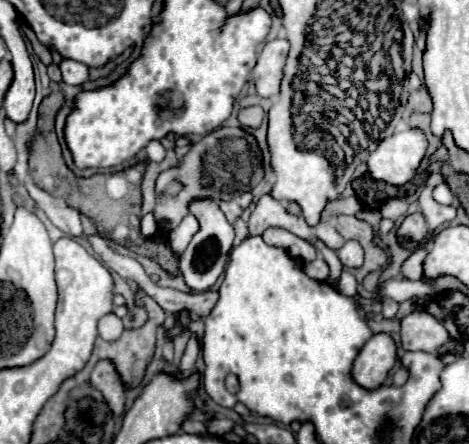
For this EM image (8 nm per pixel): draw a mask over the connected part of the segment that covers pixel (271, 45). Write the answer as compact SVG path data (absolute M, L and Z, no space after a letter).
M272 40L262 48L262 52L258 56L258 64L252 70L252 78L256 84L258 96L272 98L278 94L288 48L290 48L288 40Z

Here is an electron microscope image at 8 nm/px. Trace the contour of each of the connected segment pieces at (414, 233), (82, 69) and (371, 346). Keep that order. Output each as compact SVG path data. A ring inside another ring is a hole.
M412 214L412 216L408 216L408 218L402 222L400 230L398 230L398 238L400 238L400 242L402 242L404 246L414 246L414 242L422 240L424 236L426 236L426 222L424 222L424 216L422 216L422 214ZM406 236L410 238L412 244L406 240Z
M64 60L60 64L60 70L62 70L62 78L66 84L70 86L82 86L90 80L90 72L88 72L88 66L80 64L80 62L74 62L74 60Z
M388 334L372 336L354 360L352 380L364 390L376 390L384 384L396 362L396 346Z

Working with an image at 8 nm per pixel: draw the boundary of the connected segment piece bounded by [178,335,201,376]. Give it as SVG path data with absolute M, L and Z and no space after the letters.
M192 335L187 343L185 352L179 365L179 373L182 376L190 376L195 371L195 363L201 350L200 339Z

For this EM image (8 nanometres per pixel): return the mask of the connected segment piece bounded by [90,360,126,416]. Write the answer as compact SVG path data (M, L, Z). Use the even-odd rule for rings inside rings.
M100 360L90 376L92 384L102 392L102 396L106 398L106 402L110 404L112 412L116 416L120 414L120 406L124 406L124 396L126 396L126 386L120 380L120 376L116 374L116 366L112 366L112 362L108 360Z

